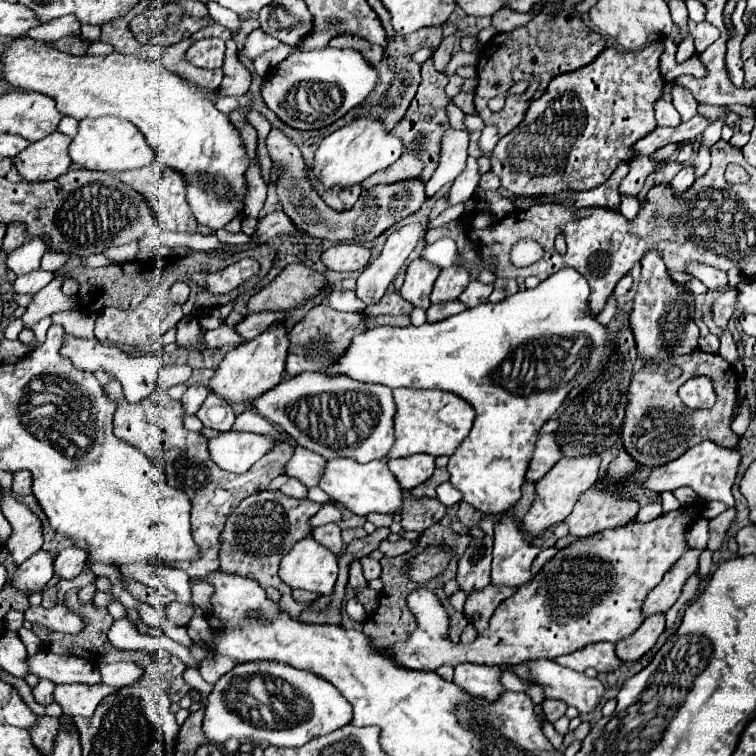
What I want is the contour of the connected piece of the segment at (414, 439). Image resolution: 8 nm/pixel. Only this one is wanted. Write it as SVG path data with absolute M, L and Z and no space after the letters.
M399 387L393 389L397 415L395 415L395 433L397 441L391 447L387 459L395 457L409 457L415 453L429 453L429 455L451 455L457 445L467 437L469 429L473 427L475 411L471 405L465 403L459 395L449 391L425 391L425 389L407 389Z

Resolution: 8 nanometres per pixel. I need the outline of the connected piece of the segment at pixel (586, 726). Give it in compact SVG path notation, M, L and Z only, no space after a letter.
M583 721L575 731L569 731L567 735L565 735L565 745L571 745L573 741L581 741L587 733L589 733L589 729L591 729L591 723L587 723L587 721Z

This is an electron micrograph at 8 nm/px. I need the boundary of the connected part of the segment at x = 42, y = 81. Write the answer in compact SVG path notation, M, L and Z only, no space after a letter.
M15 37L7 43L3 55L3 79L13 85L15 89L23 91L41 91L57 101L61 113L71 115L75 119L85 117L103 117L113 115L119 119L127 119L139 127L139 131L147 137L149 145L155 153L173 169L181 171L187 181L187 203L201 225L211 229L221 229L229 223L235 215L243 215L243 197L245 197L245 171L247 171L247 155L243 141L229 121L229 115L221 113L201 95L193 93L189 87L183 85L181 77L167 71L159 63L141 61L135 55L111 53L107 57L97 55L65 55L57 51L49 41L35 41L31 37Z

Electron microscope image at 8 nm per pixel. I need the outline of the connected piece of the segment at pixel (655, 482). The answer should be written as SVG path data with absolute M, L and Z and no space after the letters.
M705 441L699 443L697 447L691 447L689 451L685 451L685 455L681 455L679 459L661 465L657 469L653 469L653 473L649 475L649 479L643 483L647 489L657 489L657 493L661 491L675 491L677 487L691 487L697 495L701 495L707 501L723 501L727 507L735 507L735 499L731 493L731 487L735 483L737 477L737 469L741 463L741 453L739 449L733 447L721 447L713 441Z

